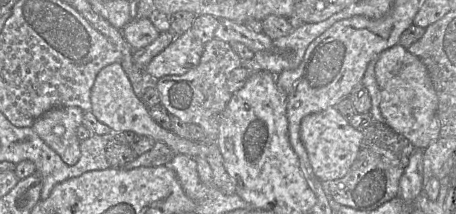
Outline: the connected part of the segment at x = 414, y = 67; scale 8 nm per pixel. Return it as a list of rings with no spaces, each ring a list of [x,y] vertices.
[[[396,44],[377,59],[375,77],[380,90],[380,111],[385,124],[424,150],[440,137],[438,97],[425,64],[407,48]]]

